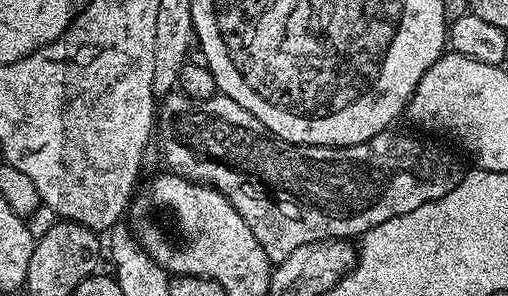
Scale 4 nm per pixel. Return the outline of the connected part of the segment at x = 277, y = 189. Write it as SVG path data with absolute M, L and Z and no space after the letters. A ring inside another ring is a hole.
M178 90L169 92L158 104L158 140L159 136L164 143L164 160L168 163L165 165L178 176L218 189L242 214L242 222L250 226L250 234L258 238L273 262L290 258L298 246L306 246L312 240L351 237L352 224L371 226L410 214L410 210L418 210L418 206L426 206L426 202L434 202L454 190L465 173L450 153L412 136L399 136L396 130L341 148L291 144L262 126L250 110L223 94L209 100L191 100Z

